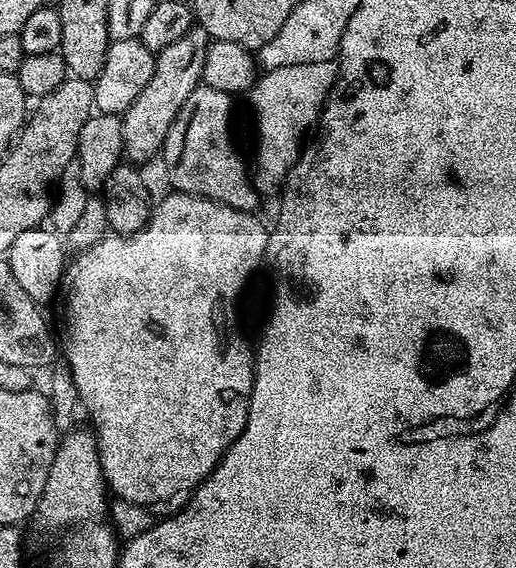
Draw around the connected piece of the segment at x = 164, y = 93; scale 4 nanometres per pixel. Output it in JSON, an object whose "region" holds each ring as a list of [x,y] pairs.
{"region":[[[196,24],[191,27],[181,40],[169,44],[169,48],[158,51],[155,56],[155,67],[149,84],[129,104],[129,108],[122,114],[121,136],[123,137],[123,152],[126,161],[131,164],[147,162],[150,158],[160,157],[165,136],[169,136],[169,128],[173,120],[177,120],[177,112],[189,100],[191,93],[199,87],[203,81],[203,69],[205,68],[205,52],[209,45],[209,39],[202,26]]]}

